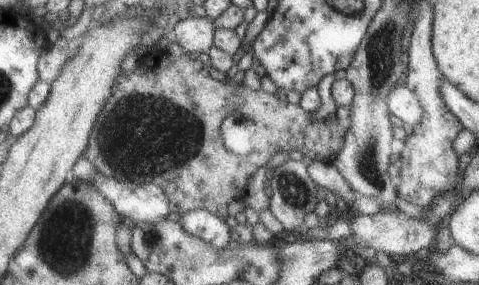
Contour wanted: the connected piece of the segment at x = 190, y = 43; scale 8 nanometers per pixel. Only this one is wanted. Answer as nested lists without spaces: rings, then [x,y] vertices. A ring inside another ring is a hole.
[[[189,17],[176,24],[174,39],[188,54],[208,53],[215,46],[218,30],[212,17]]]

